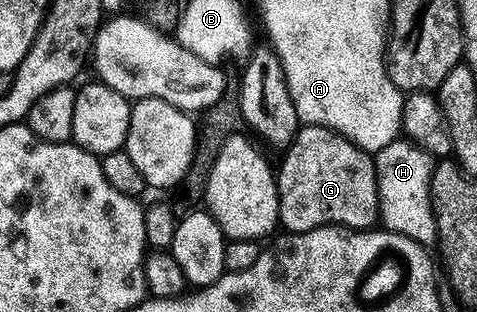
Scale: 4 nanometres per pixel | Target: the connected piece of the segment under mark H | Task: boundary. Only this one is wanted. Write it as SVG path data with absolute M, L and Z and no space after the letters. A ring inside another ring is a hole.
M411 142L409 146L393 146L390 143L386 144L386 148L375 151L374 161L376 164L376 187L380 193L380 209L383 217L385 219L388 217L393 222L391 225L395 227L401 237L413 238L426 248L435 247L438 242L436 236L436 211L432 209L432 196L430 193L434 177L434 171L432 171L433 155L428 154L415 142Z

